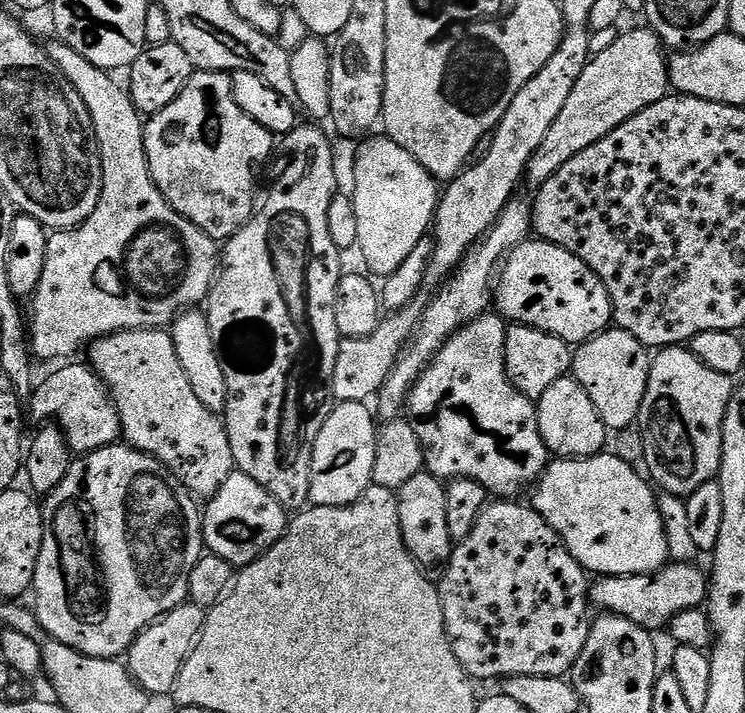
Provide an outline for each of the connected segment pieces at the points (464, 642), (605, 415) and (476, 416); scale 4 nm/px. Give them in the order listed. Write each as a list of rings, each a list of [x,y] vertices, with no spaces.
[[[494,500],[484,508],[479,515],[477,522],[469,537],[459,541],[452,549],[452,556],[443,569],[442,580],[438,582],[437,588],[442,602],[444,625],[447,636],[451,642],[455,657],[459,664],[468,672],[474,680],[488,680],[498,678],[498,680],[508,679],[509,676],[538,676],[538,677],[565,677],[573,665],[576,664],[578,655],[581,654],[586,638],[589,637],[591,628],[590,615],[590,580],[587,572],[580,563],[567,550],[561,536],[549,526],[541,515],[529,505],[516,503],[516,500]]]
[[[612,326],[575,349],[570,375],[580,383],[582,390],[586,390],[586,394],[590,394],[590,402],[594,402],[594,410],[598,410],[604,427],[615,430],[628,428],[631,424],[633,427],[639,421],[642,398],[650,382],[651,365],[649,349],[638,342],[634,334]]]
[[[485,314],[457,328],[428,361],[415,384],[408,389],[406,419],[414,426],[418,442],[424,447],[424,466],[442,481],[474,478],[496,498],[512,498],[515,492],[535,485],[550,463],[550,453],[538,430],[536,404],[510,382],[504,366],[504,347],[508,328],[503,316]]]

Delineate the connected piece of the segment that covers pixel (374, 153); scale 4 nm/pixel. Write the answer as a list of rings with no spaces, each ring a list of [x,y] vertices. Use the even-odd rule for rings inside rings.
[[[386,134],[379,135],[365,137],[357,145],[355,188],[351,197],[358,221],[358,253],[373,277],[386,278],[394,274],[394,270],[410,258],[410,250],[429,235],[439,204],[440,186],[408,151]]]

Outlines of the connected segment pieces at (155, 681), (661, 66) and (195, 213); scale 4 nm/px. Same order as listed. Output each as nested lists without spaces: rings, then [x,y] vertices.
[[[185,602],[179,604],[174,610],[170,610],[160,620],[145,630],[133,642],[126,653],[126,665],[132,678],[144,689],[149,697],[164,696],[171,693],[176,686],[176,679],[186,662],[186,658],[192,652],[200,631],[204,628],[205,609],[197,604]]]
[[[647,26],[632,28],[629,32],[624,32],[613,44],[608,44],[600,53],[593,55],[588,61],[586,70],[582,70],[582,78],[578,78],[578,83],[574,85],[574,91],[570,93],[570,99],[566,101],[566,106],[562,106],[558,118],[554,121],[554,126],[546,134],[546,142],[534,154],[526,169],[527,179],[533,180],[533,185],[545,184],[554,173],[562,170],[574,154],[582,154],[586,146],[594,146],[606,134],[613,132],[622,122],[634,118],[646,106],[654,106],[664,96],[669,95],[670,85],[668,83],[668,61],[665,45],[659,36]]]
[[[193,71],[192,77],[189,78],[186,86],[174,98],[174,102],[170,102],[170,106],[166,106],[162,110],[151,113],[147,117],[144,126],[146,162],[148,163],[153,182],[158,186],[158,190],[166,198],[166,202],[170,202],[170,206],[175,212],[182,214],[182,218],[194,222],[194,226],[198,226],[198,230],[202,230],[209,238],[217,242],[226,242],[241,226],[252,219],[254,215],[252,199],[256,196],[256,171],[271,158],[272,143],[274,143],[272,133],[266,131],[262,126],[258,126],[258,122],[254,122],[254,118],[250,118],[250,114],[246,114],[242,110],[242,106],[238,106],[238,102],[234,102],[232,78],[227,72]]]

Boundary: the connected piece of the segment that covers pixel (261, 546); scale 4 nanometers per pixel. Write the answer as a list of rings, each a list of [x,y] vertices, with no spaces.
[[[234,470],[226,482],[207,501],[208,509],[202,512],[202,531],[207,551],[218,558],[226,558],[234,566],[254,562],[274,542],[282,538],[288,528],[289,513],[254,478],[244,472]]]

